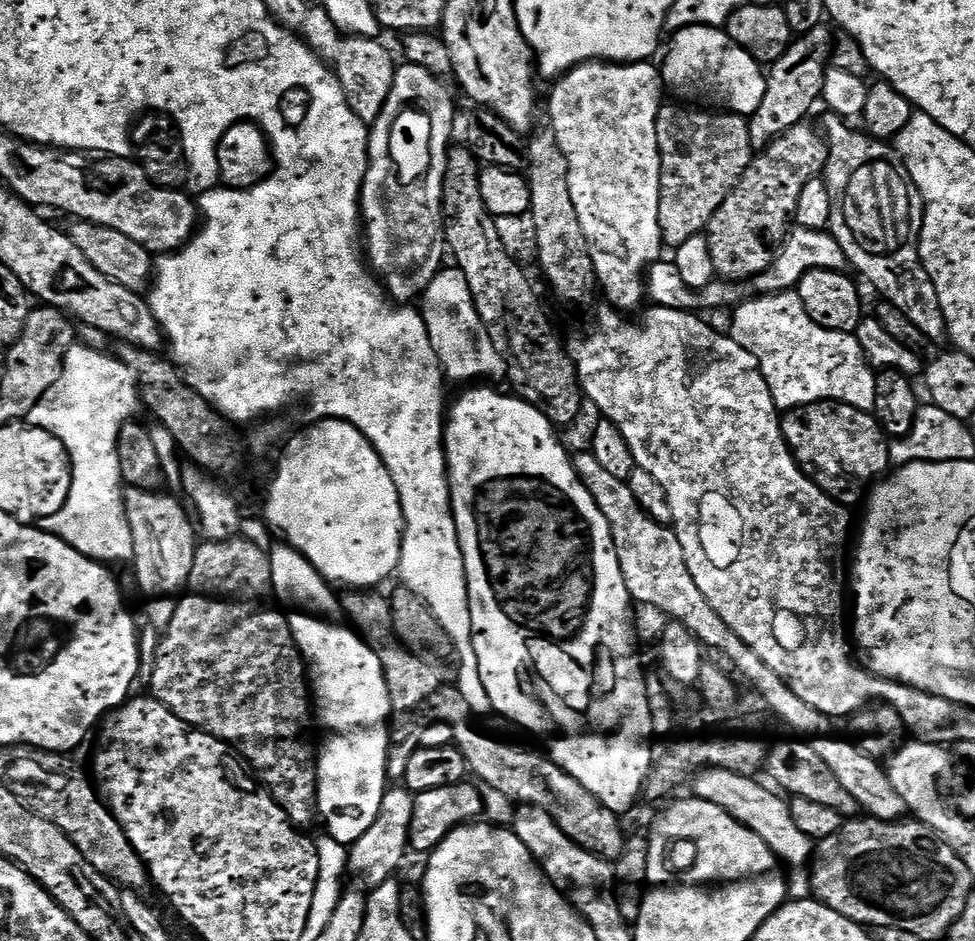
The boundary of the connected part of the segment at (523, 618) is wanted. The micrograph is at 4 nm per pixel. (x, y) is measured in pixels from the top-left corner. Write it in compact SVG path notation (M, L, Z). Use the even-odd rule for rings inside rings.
M468 386L463 389L465 391L457 398L456 401L451 401L450 407L446 412L446 423L444 426L444 457L448 463L448 485L450 486L450 498L452 499L452 513L454 514L454 526L458 530L458 542L462 550L462 562L466 566L466 582L468 583L468 601L470 602L470 622L472 623L472 641L474 642L474 654L478 658L478 674L480 675L478 684L483 692L490 694L490 702L492 703L492 712L499 714L503 719L513 723L517 728L525 733L533 732L536 736L541 736L544 739L546 755L549 760L552 760L559 768L566 770L566 774L570 774L570 778L574 778L578 782L582 782L582 786L586 786L586 790L590 790L590 794L594 794L598 798L598 802L602 802L602 806L606 806L611 812L617 814L625 814L636 804L636 799L641 799L644 791L644 784L648 781L648 775L652 769L654 759L654 748L652 752L652 741L654 735L652 733L651 710L650 702L647 696L646 669L640 665L640 660L636 657L636 632L632 629L632 608L634 609L634 601L632 596L626 590L624 579L622 578L622 566L618 562L618 554L614 546L614 538L610 534L610 522L606 522L606 517L602 515L602 510L598 510L598 502L594 502L594 498L590 494L590 490L586 490L586 486L578 478L576 466L573 457L568 456L566 449L560 445L560 440L556 437L557 429L541 414L540 409L535 404L527 404L525 400L521 400L515 394L507 394L503 396L500 392L495 392L495 387L478 388L480 386Z

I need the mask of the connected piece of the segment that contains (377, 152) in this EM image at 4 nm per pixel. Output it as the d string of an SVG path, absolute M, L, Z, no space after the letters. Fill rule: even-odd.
M411 106L410 108L399 108L397 112L387 117L388 124L379 125L380 132L376 130L368 133L368 147L371 149L368 154L368 169L364 185L360 191L360 219L362 221L362 244L366 249L366 264L369 269L378 277L383 290L393 301L412 302L412 299L424 295L427 287L433 282L435 276L441 272L442 265L446 260L446 245L444 243L444 215L442 215L442 186L444 178L439 177L436 172L430 170L430 118L427 117L423 107Z

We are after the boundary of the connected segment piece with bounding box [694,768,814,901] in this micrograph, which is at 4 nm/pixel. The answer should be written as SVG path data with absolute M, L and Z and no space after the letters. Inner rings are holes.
M706 768L695 777L695 799L714 802L730 814L742 826L754 830L766 846L770 846L777 861L786 869L788 882L788 900L806 900L812 896L812 870L811 863L814 855L814 842L798 826L794 826L792 809L789 801L779 791L773 790L767 783L759 784L759 779L751 776L730 774L730 770L721 768ZM772 791L772 792L771 792ZM784 799L784 800L783 800Z

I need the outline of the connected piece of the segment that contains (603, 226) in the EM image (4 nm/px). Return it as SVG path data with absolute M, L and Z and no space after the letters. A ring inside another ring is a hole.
M590 60L587 64L579 64L555 81L552 93L548 96L547 119L551 121L558 146L562 146L562 154L566 154L566 166L570 166L570 199L574 201L574 210L578 210L578 222L582 222L582 234L586 234L586 242L590 250L590 259L594 262L594 270L599 287L609 305L621 312L631 313L631 308L639 306L646 300L646 273L653 264L661 259L660 251L665 251L666 245L662 238L662 230L658 222L658 206L660 205L660 151L658 150L658 134L656 119L666 96L660 69L655 63L641 62L638 64L613 64L603 60Z

